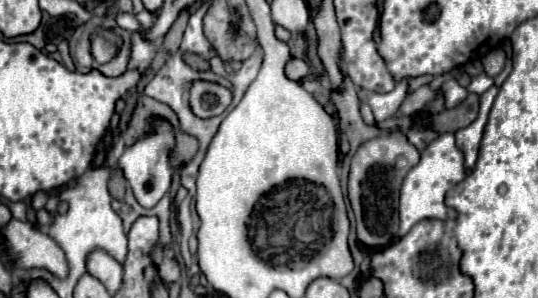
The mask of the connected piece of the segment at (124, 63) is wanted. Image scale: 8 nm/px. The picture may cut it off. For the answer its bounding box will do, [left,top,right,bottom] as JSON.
[94,31,131,77]

